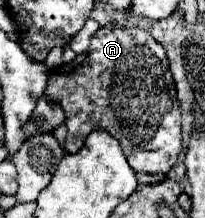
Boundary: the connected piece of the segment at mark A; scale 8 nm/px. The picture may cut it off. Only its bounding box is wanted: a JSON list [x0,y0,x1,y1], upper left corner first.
[45,26,181,174]

